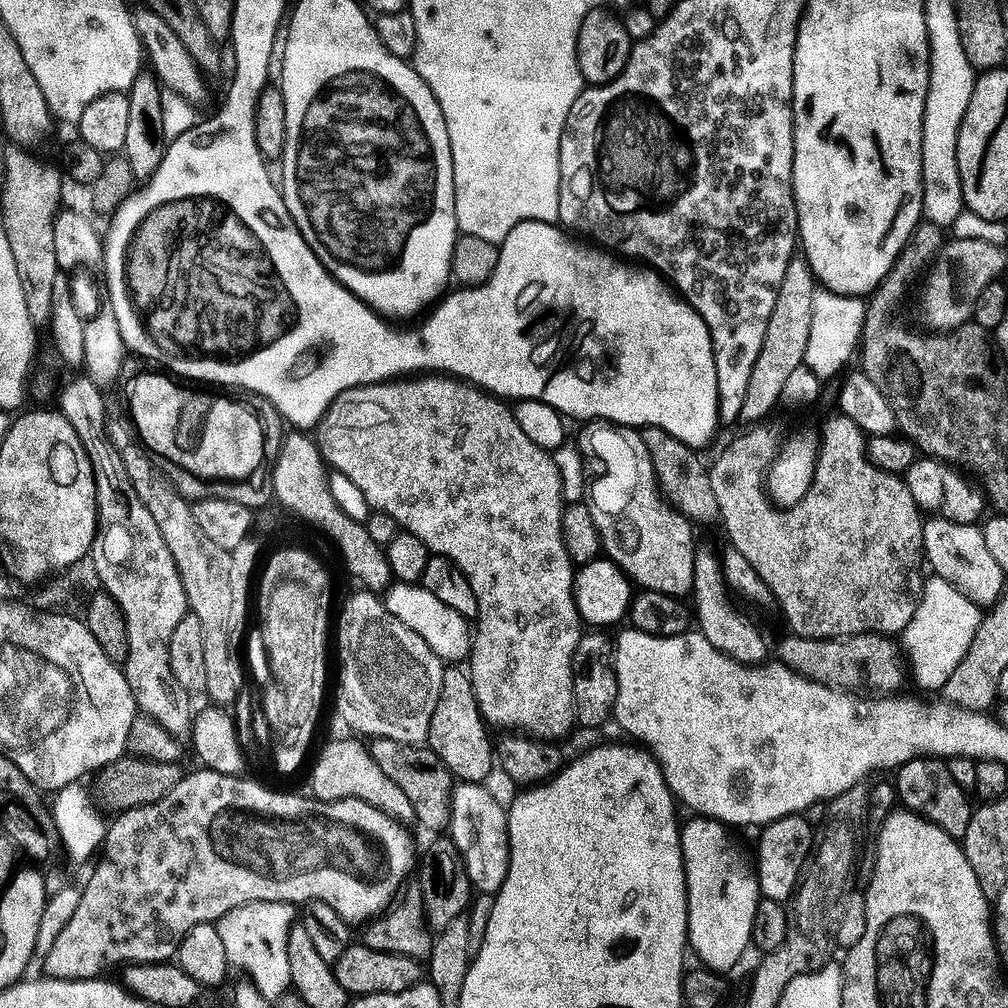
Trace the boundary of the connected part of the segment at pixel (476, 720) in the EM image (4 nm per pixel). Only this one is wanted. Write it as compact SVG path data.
M445 667L442 698L438 702L438 710L434 712L428 744L459 783L484 786L489 783L487 780L492 776L492 767L497 767L498 752L494 747L494 740L492 744L493 733L484 715L480 713L472 677L465 669L463 672L460 668L463 667Z

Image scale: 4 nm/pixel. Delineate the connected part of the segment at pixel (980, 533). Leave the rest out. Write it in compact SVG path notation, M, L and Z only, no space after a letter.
M939 518L929 519L924 526L924 554L927 567L935 575L950 582L950 586L958 589L981 610L995 608L1006 591L1006 573L986 547L983 527L975 524L955 524Z

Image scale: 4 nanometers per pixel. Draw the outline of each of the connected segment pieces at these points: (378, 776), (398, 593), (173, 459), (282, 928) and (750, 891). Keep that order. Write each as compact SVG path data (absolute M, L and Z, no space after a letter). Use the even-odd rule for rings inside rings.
M352 739L356 740L336 740L321 750L320 757L312 768L311 795L323 804L342 802L343 799L361 799L394 820L415 821L414 806L411 805L410 799L406 798L402 786L394 786L394 782L390 782L390 778L382 772L382 766L374 762L372 749L363 739Z
M396 582L386 593L386 603L390 614L394 614L398 622L410 626L410 630L414 630L414 634L418 634L418 638L422 638L422 642L426 642L426 646L430 646L430 650L434 650L440 660L464 662L469 659L474 639L473 625L465 616L458 614L458 610L450 610L450 606L445 606L439 598L434 598L430 590L420 584Z
M160 374L164 376L140 376L132 384L132 397L129 398L128 404L132 407L132 420L136 423L136 432L141 436L143 447L149 453L161 456L161 461L169 464L177 464L186 470L190 470L192 474L198 474L202 479L209 482L218 480L227 480L229 482L239 482L249 480L255 472L261 471L264 465L264 428L260 425L260 420L247 408L244 404L239 404L236 400L231 400L228 396L206 396L203 391L197 390L192 386L185 386L183 383L177 382L171 375ZM181 390L184 394L190 394L190 398L194 398L196 402L182 402L180 396ZM184 404L188 404L192 408L192 412L196 414L196 408L200 414L208 414L210 416L210 432L206 432L204 440L192 444L192 436L186 434L182 436L186 448L182 448L184 444L176 444L176 418L180 416L180 410L184 412Z
M250 903L217 921L229 963L246 972L266 999L273 1002L287 995L292 985L289 936L296 926L298 910L288 903Z
M693 817L681 827L680 845L682 846L684 873L687 876L688 894L688 941L691 951L700 958L699 963L709 971L728 974L743 958L751 947L754 918L763 896L760 890L759 875L750 868L741 850L730 838L729 829L709 817Z

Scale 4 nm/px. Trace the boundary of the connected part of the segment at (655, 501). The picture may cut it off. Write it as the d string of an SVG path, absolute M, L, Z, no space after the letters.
M594 420L581 428L578 447L591 471L596 471L596 480L594 476L590 484L590 507L600 531L603 555L613 560L637 589L691 597L698 555L694 525L661 491L643 435L609 420Z

